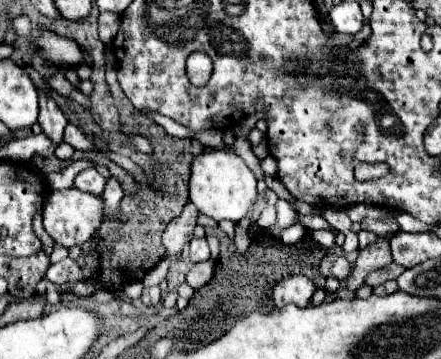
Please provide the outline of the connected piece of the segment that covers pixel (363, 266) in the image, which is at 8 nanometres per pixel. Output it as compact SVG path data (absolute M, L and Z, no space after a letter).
M376 239L372 245L360 249L360 257L354 265L352 275L346 277L344 281L340 281L340 287L356 291L364 283L364 277L370 271L376 271L376 269L380 269L384 265L390 265L390 263L392 263L392 255L390 255L388 239Z

